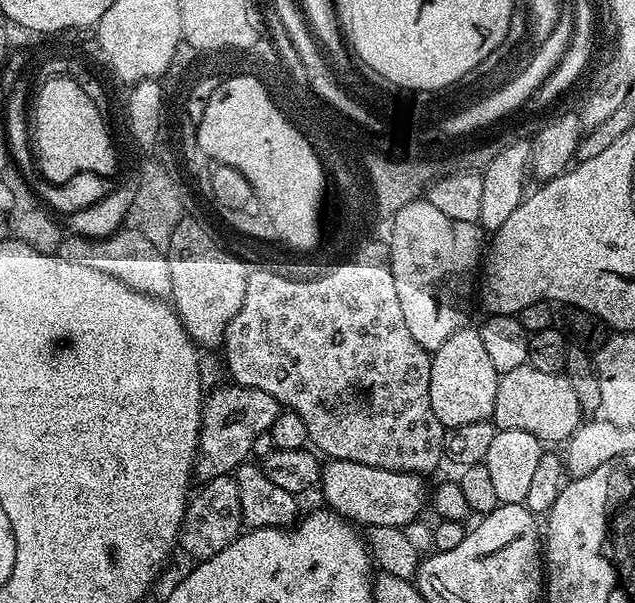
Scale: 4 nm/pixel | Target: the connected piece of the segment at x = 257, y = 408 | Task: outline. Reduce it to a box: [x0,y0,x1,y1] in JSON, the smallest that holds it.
[196,382,282,482]

